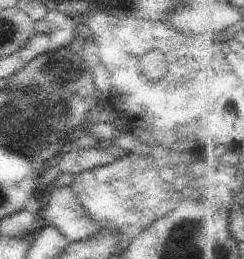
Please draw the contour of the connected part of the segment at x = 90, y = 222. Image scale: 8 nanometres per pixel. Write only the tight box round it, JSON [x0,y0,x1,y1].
[42,182,100,242]

